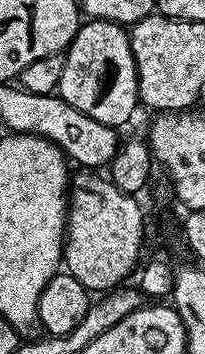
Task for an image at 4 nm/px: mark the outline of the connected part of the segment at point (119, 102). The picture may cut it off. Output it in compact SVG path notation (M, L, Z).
M87 20L79 24L78 33L64 53L63 73L57 96L72 103L76 111L84 111L96 123L123 127L130 121L134 108L139 108L138 72L130 46L130 34L116 22Z

